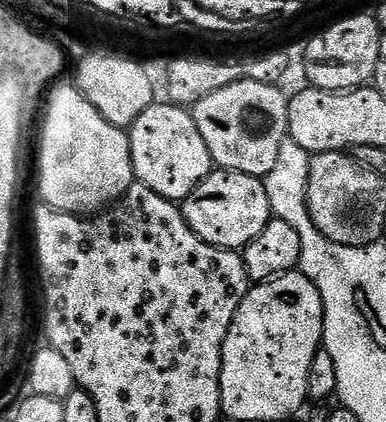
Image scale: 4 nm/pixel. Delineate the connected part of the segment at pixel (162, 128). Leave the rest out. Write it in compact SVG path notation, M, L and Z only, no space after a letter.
M154 102L135 120L128 137L136 182L165 199L183 201L214 170L207 141L203 141L203 133L199 133L192 114L175 103Z

